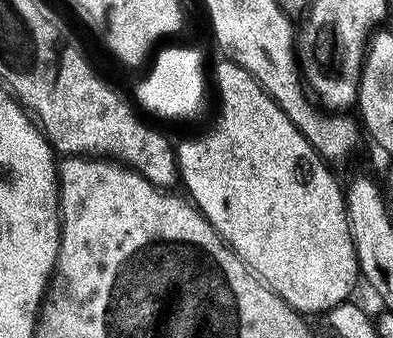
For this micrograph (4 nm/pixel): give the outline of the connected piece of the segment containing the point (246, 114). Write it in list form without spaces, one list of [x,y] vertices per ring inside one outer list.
[[[221,59],[214,65],[214,77],[212,73],[212,85],[218,88],[218,118],[214,121],[214,126],[207,133],[202,133],[199,137],[186,137],[182,142],[177,142],[176,152],[178,161],[178,175],[181,184],[186,184],[185,192],[189,200],[196,206],[199,214],[206,218],[207,223],[218,232],[219,237],[226,242],[234,254],[239,257],[250,269],[253,269],[266,285],[279,297],[283,297],[293,309],[298,310],[303,315],[318,313],[324,315],[332,307],[342,304],[351,296],[354,289],[354,280],[359,280],[358,256],[354,250],[354,240],[350,234],[350,220],[346,218],[346,199],[343,186],[338,186],[336,178],[330,174],[331,166],[322,160],[322,156],[315,151],[312,143],[304,139],[304,135],[284,115],[284,111],[273,99],[270,98],[258,81],[244,67],[240,67],[236,62],[229,59]]]

